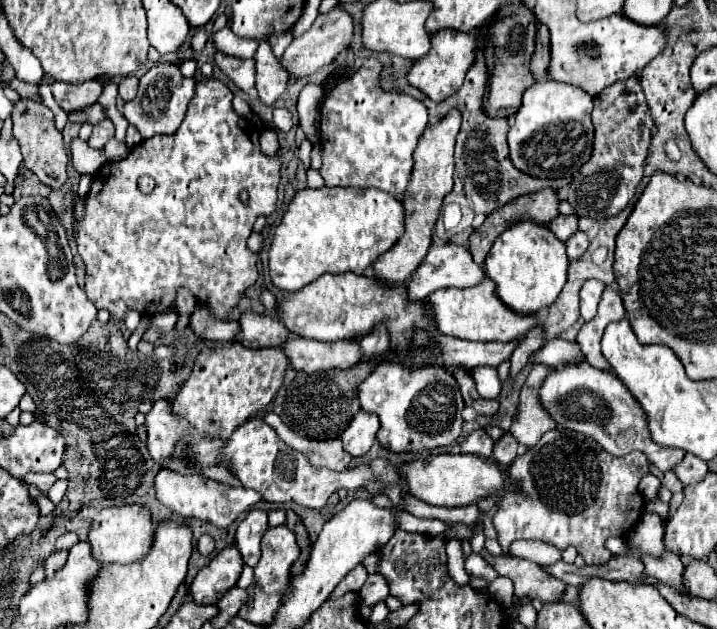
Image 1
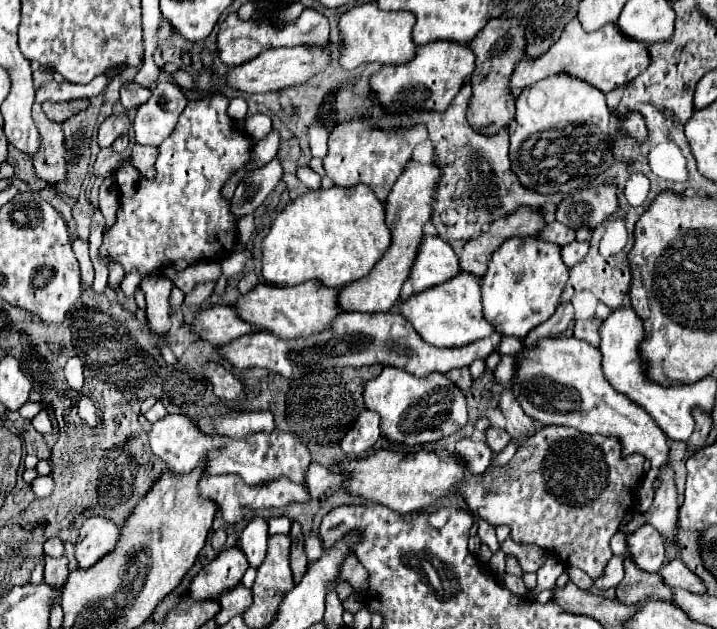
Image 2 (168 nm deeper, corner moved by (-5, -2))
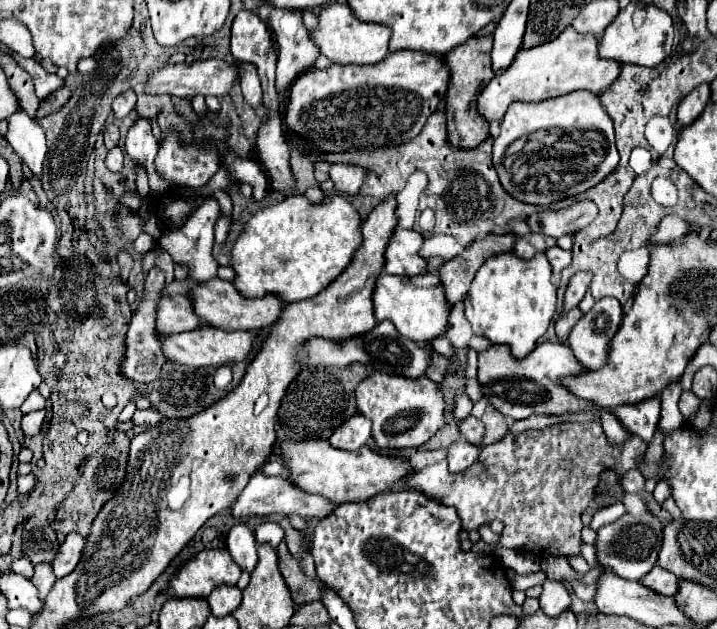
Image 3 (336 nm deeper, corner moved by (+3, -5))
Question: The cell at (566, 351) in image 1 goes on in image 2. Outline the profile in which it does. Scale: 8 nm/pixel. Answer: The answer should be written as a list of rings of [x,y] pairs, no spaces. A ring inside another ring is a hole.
[[[501,356],[497,368],[493,370],[493,380],[501,386],[507,386],[511,382],[513,374],[515,374],[515,358],[513,356]]]

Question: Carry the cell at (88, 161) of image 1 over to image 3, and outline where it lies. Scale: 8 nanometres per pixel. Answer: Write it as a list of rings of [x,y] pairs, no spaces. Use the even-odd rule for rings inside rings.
[[[113,147],[113,149],[109,151],[109,155],[107,155],[107,159],[105,159],[105,165],[107,165],[107,169],[113,171],[113,173],[119,173],[119,171],[121,171],[121,167],[123,167],[123,151],[121,151],[121,147]]]

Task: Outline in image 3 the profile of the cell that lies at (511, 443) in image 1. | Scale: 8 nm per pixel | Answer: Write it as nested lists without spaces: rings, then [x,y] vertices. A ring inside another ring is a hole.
[[[469,415],[465,421],[459,423],[459,429],[463,433],[463,437],[471,443],[471,445],[481,445],[483,435],[485,435],[485,425],[481,419],[475,419],[473,415]]]

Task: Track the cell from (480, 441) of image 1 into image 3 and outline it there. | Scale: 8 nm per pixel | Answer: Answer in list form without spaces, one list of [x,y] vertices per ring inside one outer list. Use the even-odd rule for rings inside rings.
[[[455,441],[449,447],[449,471],[451,473],[461,473],[467,467],[475,463],[479,457],[479,447],[467,443],[467,441]]]

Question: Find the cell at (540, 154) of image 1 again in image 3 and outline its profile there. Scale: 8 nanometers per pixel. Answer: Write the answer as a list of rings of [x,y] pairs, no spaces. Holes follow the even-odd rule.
[[[575,91],[539,103],[511,103],[501,121],[501,133],[493,143],[493,165],[499,173],[501,185],[511,197],[531,205],[551,205],[587,191],[615,171],[619,165],[619,153],[613,137],[613,123],[599,97],[591,91]]]

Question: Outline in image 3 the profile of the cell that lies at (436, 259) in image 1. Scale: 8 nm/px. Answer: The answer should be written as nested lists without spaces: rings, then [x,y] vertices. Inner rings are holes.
[[[395,229],[395,235],[387,247],[387,261],[385,261],[385,273],[389,275],[423,275],[427,271],[429,259],[419,255],[419,249],[423,245],[425,237],[419,231],[413,229]]]

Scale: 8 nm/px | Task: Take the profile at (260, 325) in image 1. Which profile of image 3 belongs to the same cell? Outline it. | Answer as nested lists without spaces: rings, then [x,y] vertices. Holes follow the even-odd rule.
[[[183,295],[161,297],[157,309],[157,327],[161,335],[177,335],[183,331],[193,331],[203,325],[203,319],[195,315],[191,301]]]

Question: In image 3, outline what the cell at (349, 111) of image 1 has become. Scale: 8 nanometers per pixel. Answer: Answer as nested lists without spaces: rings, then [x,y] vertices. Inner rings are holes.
[[[333,163],[329,169],[329,177],[335,183],[337,193],[345,195],[359,195],[359,189],[363,181],[367,179],[369,171],[361,165],[345,165],[345,163]]]

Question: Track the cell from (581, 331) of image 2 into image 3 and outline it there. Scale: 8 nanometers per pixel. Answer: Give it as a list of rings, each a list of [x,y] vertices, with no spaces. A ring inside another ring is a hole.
[[[571,309],[567,315],[559,317],[557,323],[555,323],[555,331],[557,331],[557,337],[559,341],[567,343],[567,335],[571,333],[571,327],[575,327],[575,323],[583,317],[583,313],[579,309]]]

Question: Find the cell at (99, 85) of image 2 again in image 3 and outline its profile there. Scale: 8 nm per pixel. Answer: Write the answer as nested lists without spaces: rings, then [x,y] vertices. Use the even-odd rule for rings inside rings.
[[[15,55],[15,59],[17,59],[17,63],[31,75],[33,85],[35,85],[35,93],[37,93],[37,99],[39,99],[39,101],[47,99],[47,95],[55,93],[57,89],[61,89],[61,87],[65,85],[63,79],[59,79],[57,75],[47,73],[47,71],[39,65],[39,61],[35,61],[35,59],[21,59],[19,55]]]

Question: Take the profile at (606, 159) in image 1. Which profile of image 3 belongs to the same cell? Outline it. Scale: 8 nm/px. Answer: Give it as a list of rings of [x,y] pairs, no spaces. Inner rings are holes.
[[[579,201],[571,207],[553,211],[545,209],[539,213],[533,213],[527,217],[527,223],[531,231],[535,233],[545,233],[551,237],[561,237],[561,235],[573,235],[587,227],[597,215],[597,207],[591,201]]]

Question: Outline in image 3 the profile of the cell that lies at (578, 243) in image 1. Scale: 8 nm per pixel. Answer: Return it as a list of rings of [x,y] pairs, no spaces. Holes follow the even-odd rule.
[[[551,247],[551,249],[545,251],[545,255],[547,255],[547,259],[549,259],[549,263],[551,263],[555,273],[563,271],[565,267],[569,267],[571,265],[571,257],[573,257],[571,251],[565,251],[561,247]]]

